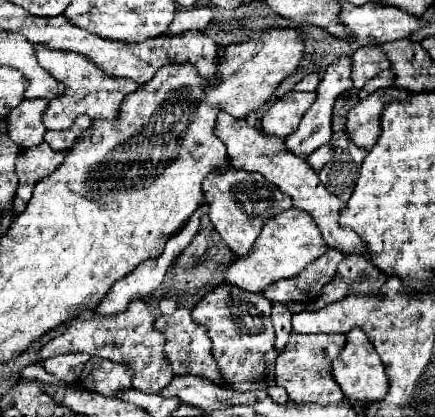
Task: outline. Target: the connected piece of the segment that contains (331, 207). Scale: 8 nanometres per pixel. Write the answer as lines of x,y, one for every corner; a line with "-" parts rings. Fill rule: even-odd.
219,112
217,124
215,124
215,134
227,146
227,156
231,160
231,166
247,170
247,172
259,172
271,184
275,184
279,190
283,190
293,200
295,208
299,208
299,210
307,212
309,216
313,216
323,240
327,242
327,246
337,248
343,254
361,252
365,258
369,256
367,250
365,250
365,244
361,242
361,238
353,230
343,230
339,226
339,212
345,208
345,202
325,190
325,186
319,180
319,174
309,166
309,162
305,158
287,156
289,148
285,146
283,138
267,136
259,128
255,128
255,126
251,128
247,124
247,118
233,118
227,112

